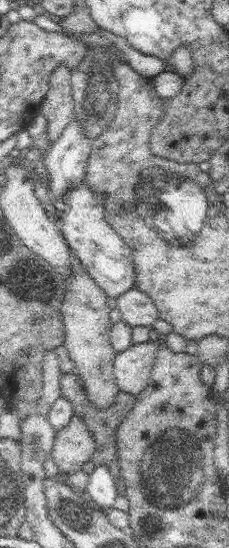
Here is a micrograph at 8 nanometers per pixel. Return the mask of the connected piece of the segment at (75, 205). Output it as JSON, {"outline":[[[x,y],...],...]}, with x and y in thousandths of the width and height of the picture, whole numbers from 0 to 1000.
{"outline":[[[371,327],[319,338],[293,356],[249,370],[240,403],[275,425],[319,469],[371,487],[406,516],[459,531],[467,546],[528,542],[563,527],[590,527],[590,480],[572,454],[546,451],[546,440],[502,425],[502,418],[450,396],[450,359],[406,352]]]}

